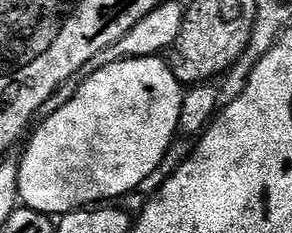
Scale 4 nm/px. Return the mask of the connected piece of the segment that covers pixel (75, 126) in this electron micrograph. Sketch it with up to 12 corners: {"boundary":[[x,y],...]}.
{"boundary":[[160,57],[94,71],[18,161],[63,215],[135,194],[177,140]]}

